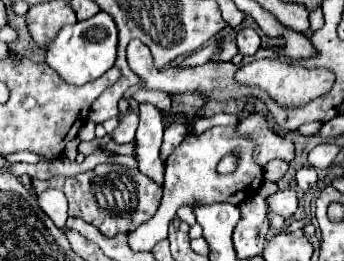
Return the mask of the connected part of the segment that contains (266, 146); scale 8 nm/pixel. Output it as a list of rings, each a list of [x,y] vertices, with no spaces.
[[[260,114],[246,116],[242,124],[238,124],[238,130],[240,130],[240,136],[252,138],[256,146],[254,158],[258,166],[266,166],[270,160],[276,160],[276,158],[284,162],[294,160],[294,144],[286,138],[276,136]]]

